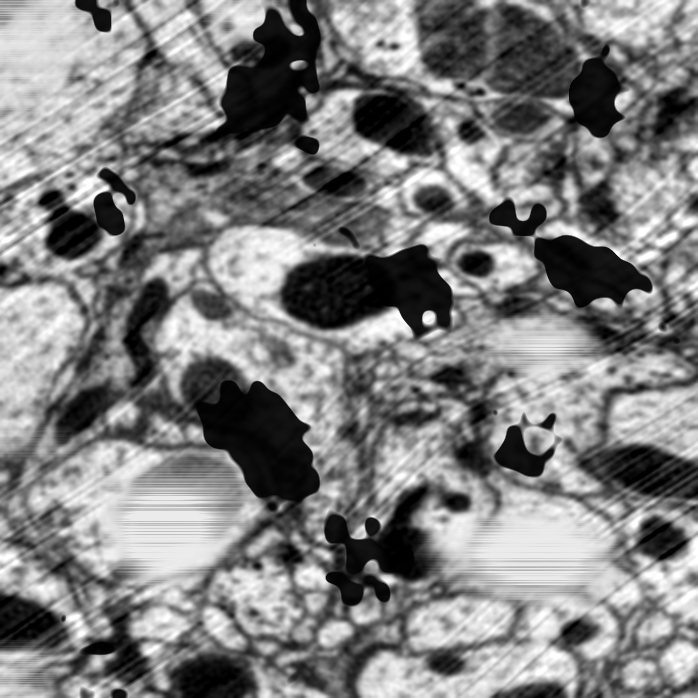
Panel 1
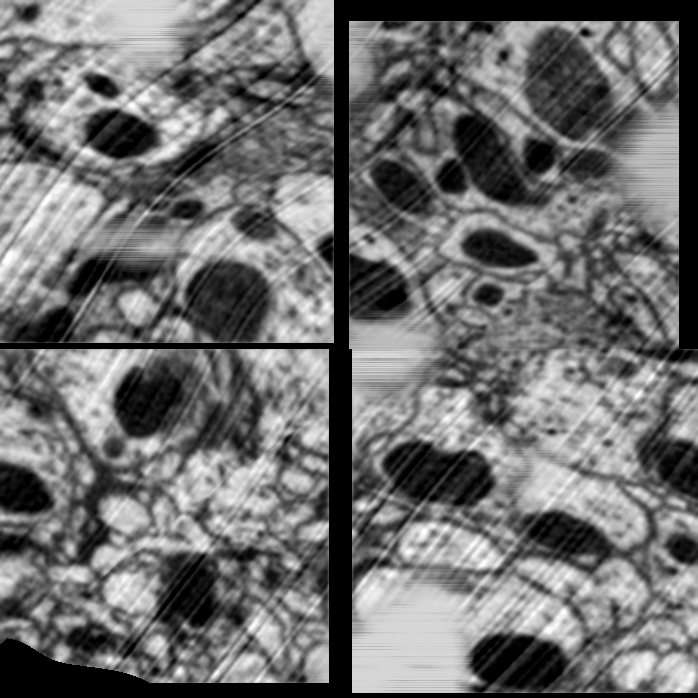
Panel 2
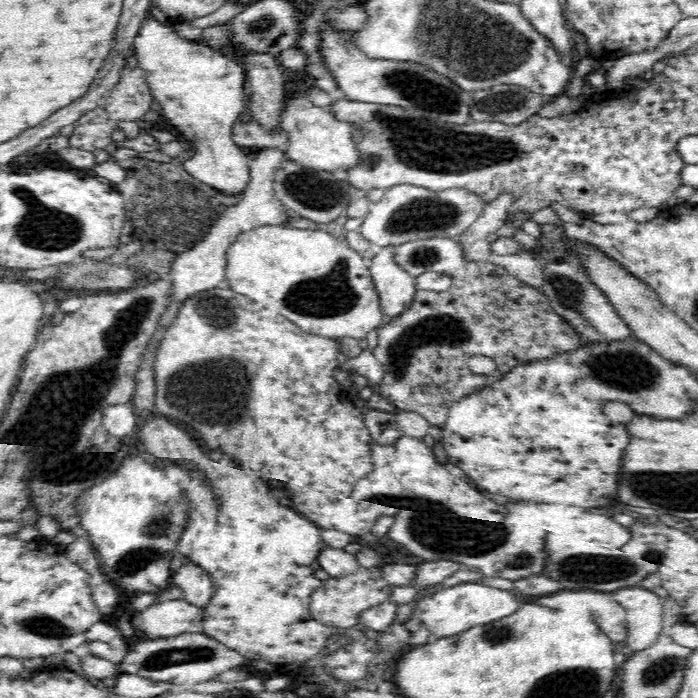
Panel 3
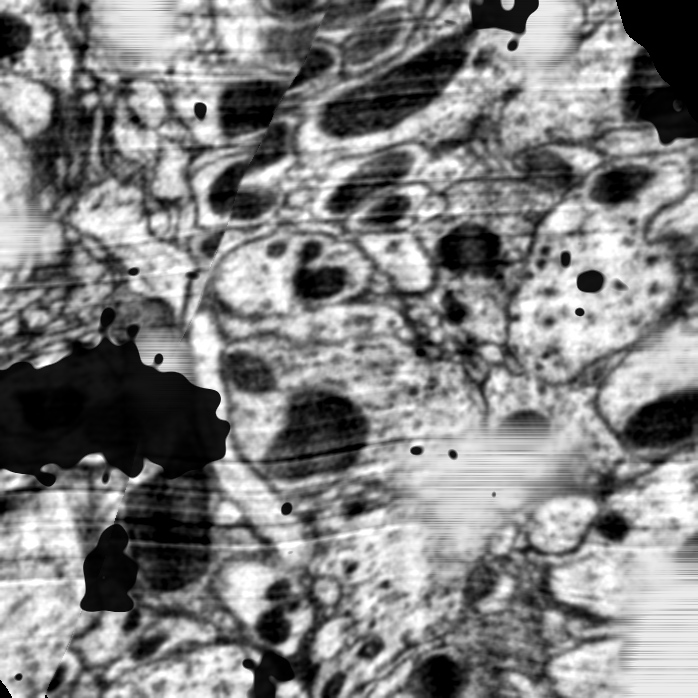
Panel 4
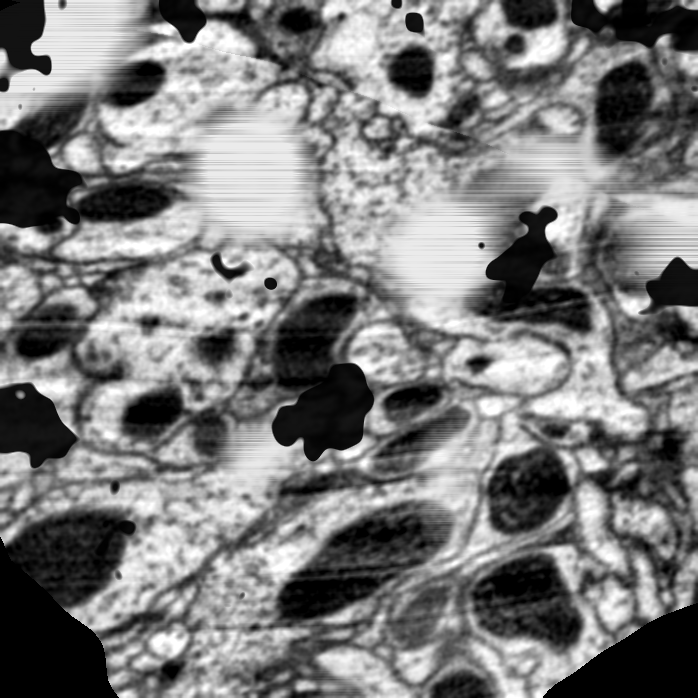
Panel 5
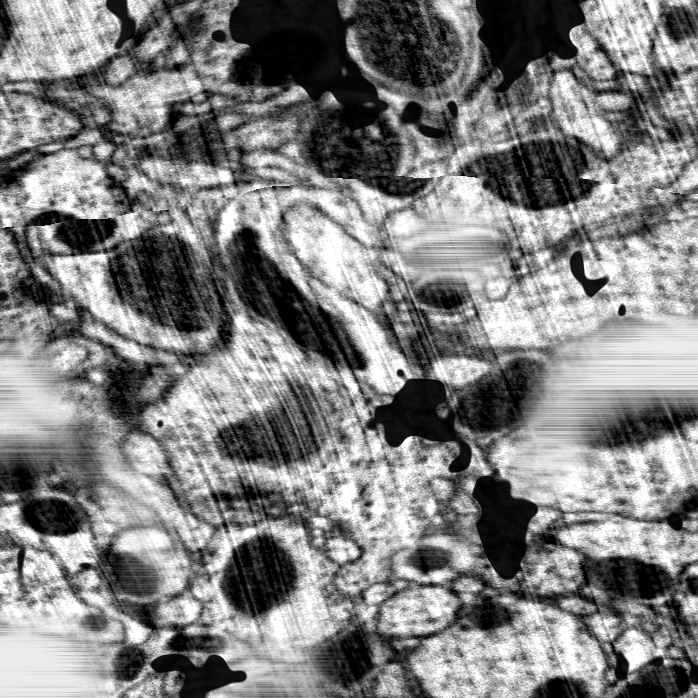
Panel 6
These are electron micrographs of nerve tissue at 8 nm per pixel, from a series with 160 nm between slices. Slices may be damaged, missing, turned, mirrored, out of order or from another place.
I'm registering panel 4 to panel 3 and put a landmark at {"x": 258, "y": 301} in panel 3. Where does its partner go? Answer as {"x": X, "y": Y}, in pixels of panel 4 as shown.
{"x": 267, "y": 327}

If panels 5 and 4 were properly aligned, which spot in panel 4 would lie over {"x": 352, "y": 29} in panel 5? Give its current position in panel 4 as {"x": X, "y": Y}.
{"x": 441, "y": 597}

